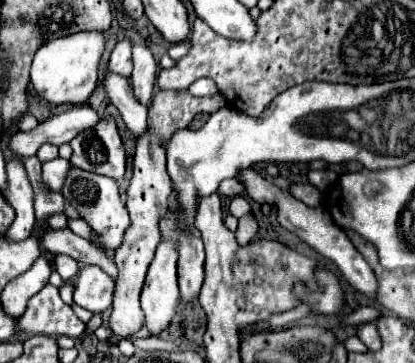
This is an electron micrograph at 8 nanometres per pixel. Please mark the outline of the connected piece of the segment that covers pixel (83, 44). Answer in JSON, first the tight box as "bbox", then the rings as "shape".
{"bbox":[31,32,105,106],"shape":[[[81,32],[45,44],[37,50],[31,66],[31,84],[35,92],[55,106],[85,104],[99,82],[99,64],[105,52],[103,32]]]}

